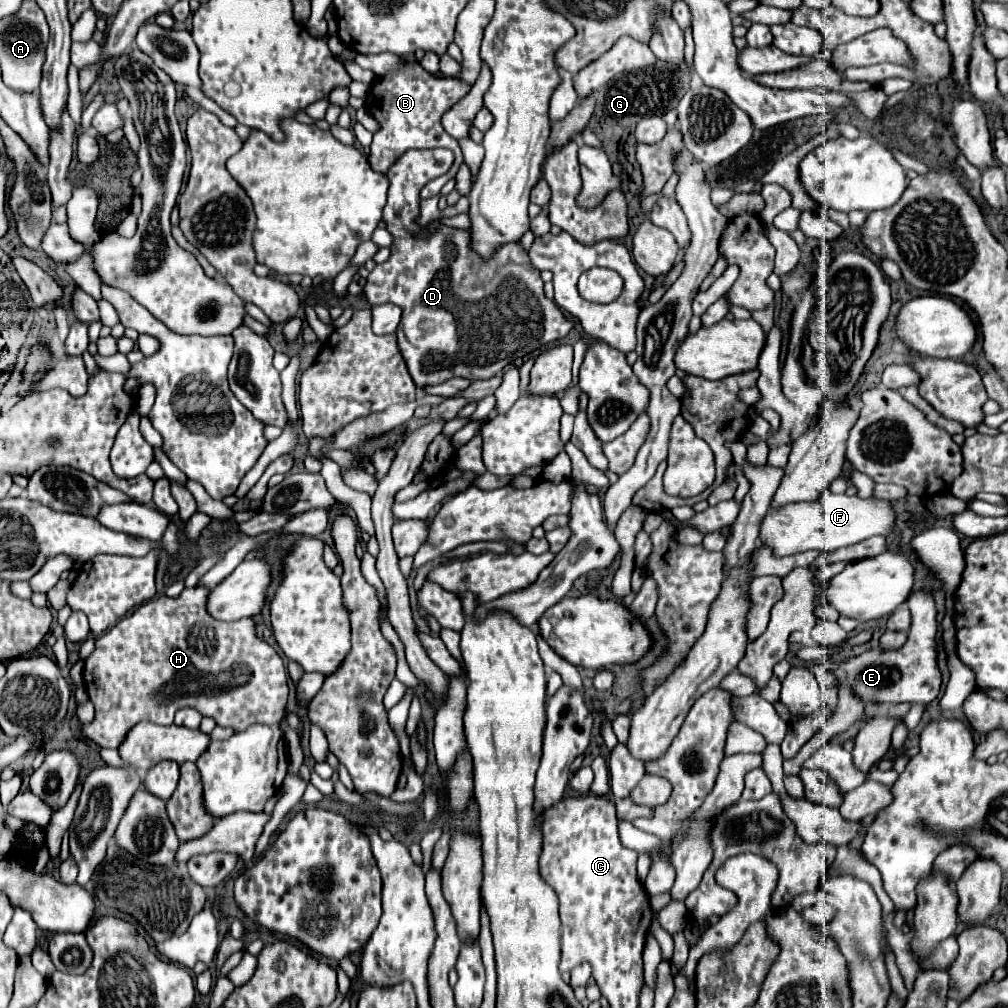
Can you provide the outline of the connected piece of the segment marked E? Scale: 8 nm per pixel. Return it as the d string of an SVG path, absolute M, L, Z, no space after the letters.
M915 591L907 605L913 615L911 633L907 643L897 651L881 651L881 649L869 649L863 655L847 659L843 665L839 665L837 673L845 675L851 689L863 699L863 701L877 701L877 703L901 703L901 701L913 701L913 703L927 703L921 699L929 699L929 703L939 695L941 689L941 671L937 667L937 653L935 653L935 601L925 591Z

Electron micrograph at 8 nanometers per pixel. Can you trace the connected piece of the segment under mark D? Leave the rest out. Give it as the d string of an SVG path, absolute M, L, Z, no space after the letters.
M449 149L405 151L389 167L387 179L391 185L387 205L383 209L383 221L387 231L393 235L391 257L385 263L375 265L363 287L363 295L371 307L393 303L403 309L403 317L395 335L417 389L423 385L437 385L451 377L465 377L469 381L495 377L515 359L559 341L571 331L571 323L565 319L561 309L545 297L541 273L539 269L533 269L529 253L521 243L501 245L501 249L497 249L489 261L481 261L481 257L473 257L473 249L469 249L469 231L443 225L441 221L431 221L427 225L417 223L419 191L429 179L439 177L439 173L445 173L449 167Z

